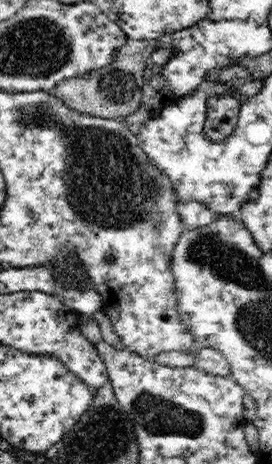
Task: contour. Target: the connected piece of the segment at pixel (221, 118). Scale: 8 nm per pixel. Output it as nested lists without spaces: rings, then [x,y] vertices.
[[[212,95],[208,99],[208,112],[203,133],[210,140],[220,141],[236,129],[241,105],[231,95]]]

